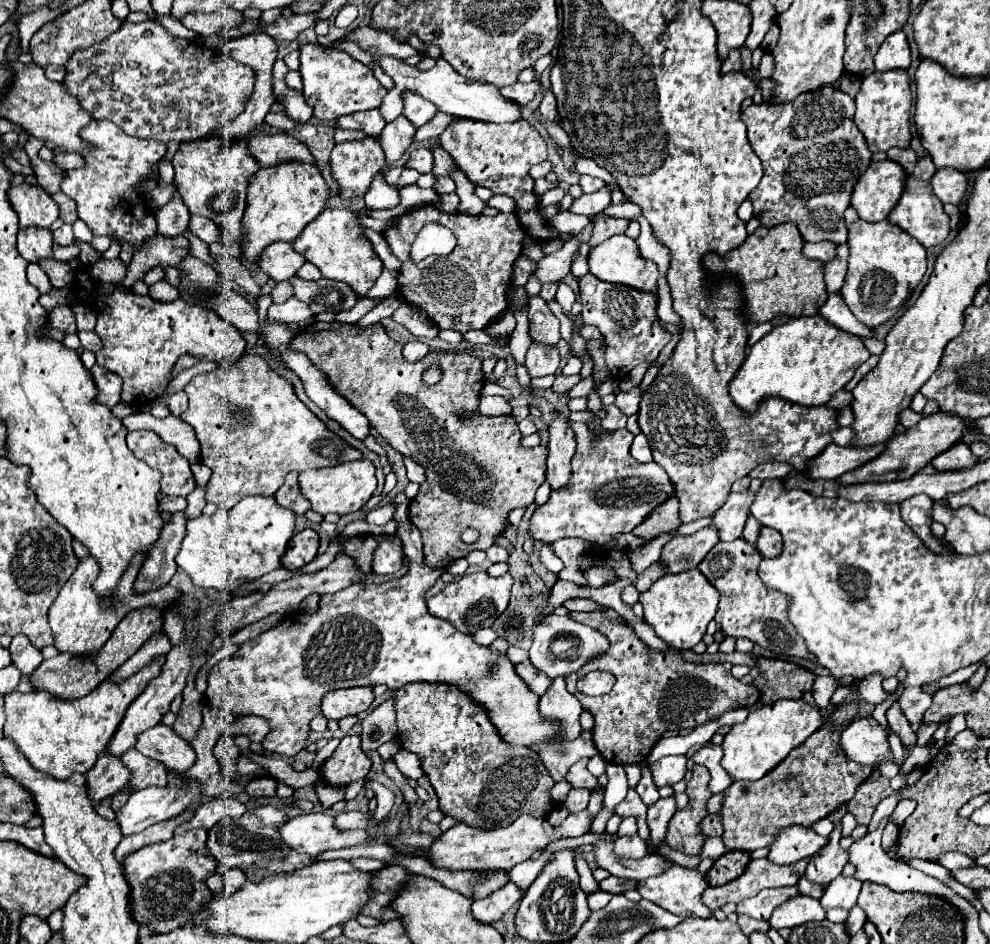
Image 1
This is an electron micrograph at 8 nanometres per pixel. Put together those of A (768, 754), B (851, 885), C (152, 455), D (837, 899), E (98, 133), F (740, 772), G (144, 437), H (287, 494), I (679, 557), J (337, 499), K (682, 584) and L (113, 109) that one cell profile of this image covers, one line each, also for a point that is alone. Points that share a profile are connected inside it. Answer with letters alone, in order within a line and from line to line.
A F
B D
C G
E
H
I
J
K
L

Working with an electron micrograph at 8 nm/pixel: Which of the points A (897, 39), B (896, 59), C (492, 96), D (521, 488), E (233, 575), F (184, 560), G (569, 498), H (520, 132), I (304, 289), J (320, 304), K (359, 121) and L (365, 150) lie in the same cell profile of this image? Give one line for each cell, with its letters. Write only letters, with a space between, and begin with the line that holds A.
A B
C
D
E F
G
H
I J
K
L

